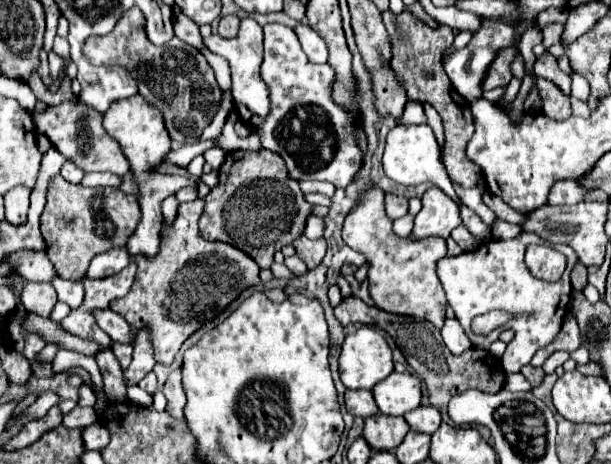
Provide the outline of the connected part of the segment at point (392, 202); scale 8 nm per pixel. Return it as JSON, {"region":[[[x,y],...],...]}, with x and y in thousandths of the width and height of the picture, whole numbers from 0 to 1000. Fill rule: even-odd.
{"region":[[[632,418],[632,461],[648,474],[668,461],[668,427],[648,422],[648,418]]]}

